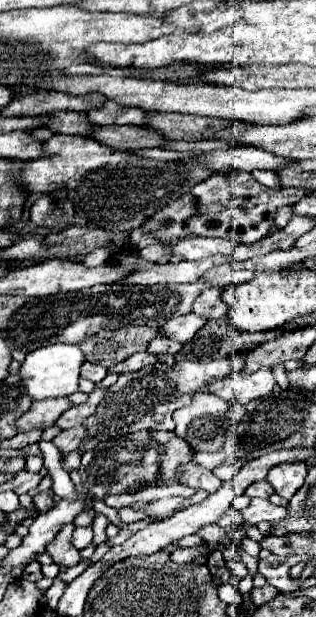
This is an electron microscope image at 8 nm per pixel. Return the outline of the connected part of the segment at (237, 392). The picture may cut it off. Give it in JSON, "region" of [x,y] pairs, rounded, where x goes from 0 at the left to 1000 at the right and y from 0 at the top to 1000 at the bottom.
{"region":[[[832,596],[775,613],[693,613],[661,622],[661,635],[699,642],[718,652],[782,655],[807,645],[858,639],[870,626],[877,619],[864,613],[864,603],[851,596]]]}

